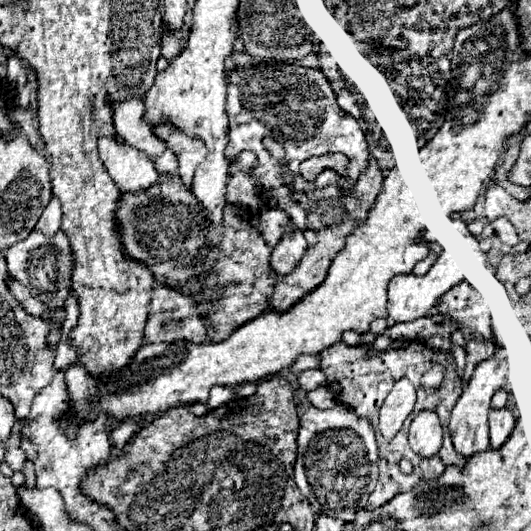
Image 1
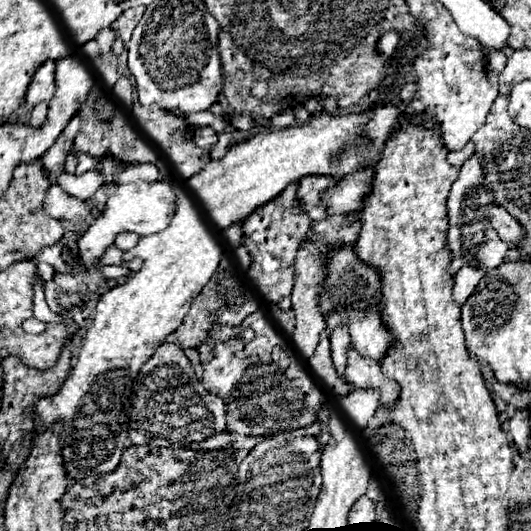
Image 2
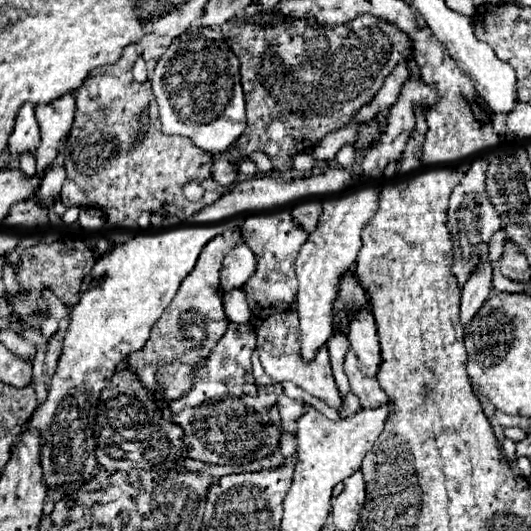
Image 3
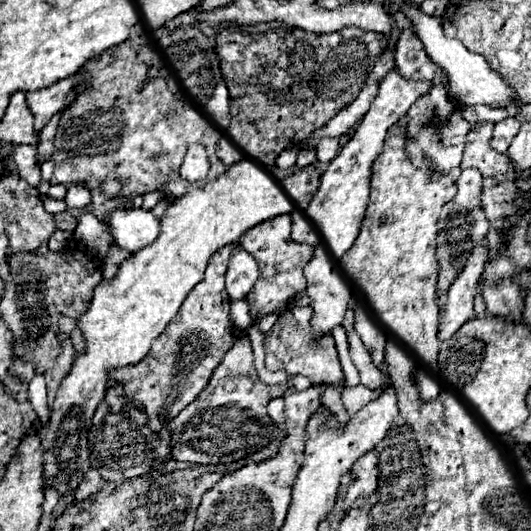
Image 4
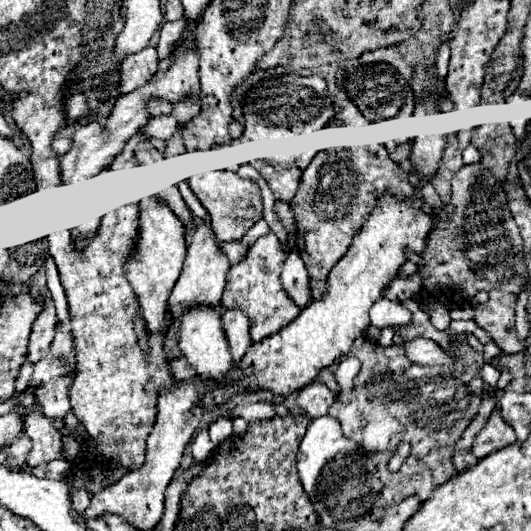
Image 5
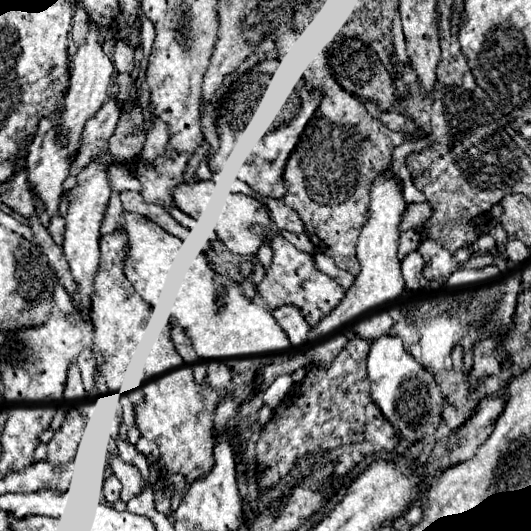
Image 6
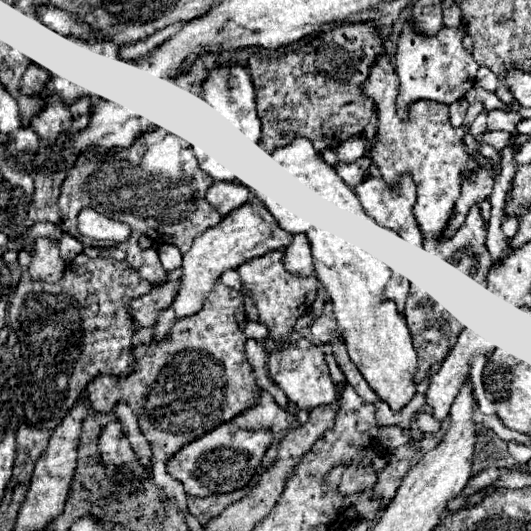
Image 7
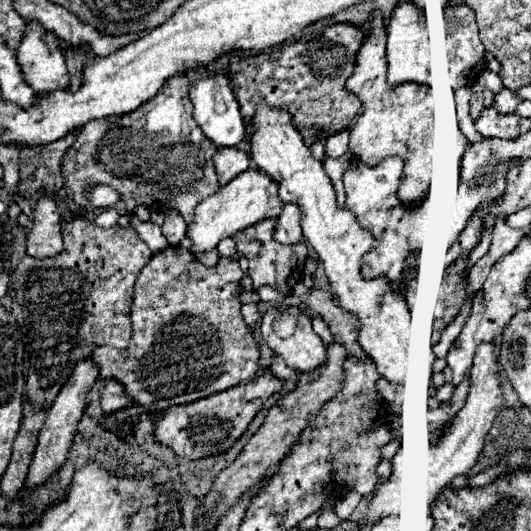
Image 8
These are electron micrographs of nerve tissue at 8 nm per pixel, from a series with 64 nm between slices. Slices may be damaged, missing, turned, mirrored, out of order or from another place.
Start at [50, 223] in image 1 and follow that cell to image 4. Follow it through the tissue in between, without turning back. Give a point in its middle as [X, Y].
[460, 297]

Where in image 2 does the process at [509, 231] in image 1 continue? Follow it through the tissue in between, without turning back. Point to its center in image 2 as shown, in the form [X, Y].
[66, 281]

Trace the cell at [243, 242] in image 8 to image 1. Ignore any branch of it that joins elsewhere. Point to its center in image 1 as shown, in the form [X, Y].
[163, 226]

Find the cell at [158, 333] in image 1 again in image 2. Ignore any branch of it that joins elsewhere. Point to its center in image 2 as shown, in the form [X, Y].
[310, 190]

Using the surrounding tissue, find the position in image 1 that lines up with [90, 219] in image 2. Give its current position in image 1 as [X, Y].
[447, 290]

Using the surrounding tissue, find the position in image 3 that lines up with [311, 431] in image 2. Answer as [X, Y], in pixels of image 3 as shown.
[274, 470]

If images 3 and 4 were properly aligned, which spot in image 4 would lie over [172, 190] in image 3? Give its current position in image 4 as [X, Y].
[172, 164]

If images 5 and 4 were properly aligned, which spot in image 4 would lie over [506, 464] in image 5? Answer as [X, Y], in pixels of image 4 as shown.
[39, 69]

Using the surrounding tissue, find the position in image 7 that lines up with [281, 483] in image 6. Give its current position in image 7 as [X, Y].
[359, 61]

